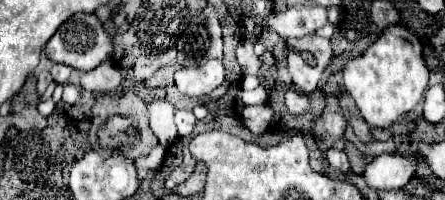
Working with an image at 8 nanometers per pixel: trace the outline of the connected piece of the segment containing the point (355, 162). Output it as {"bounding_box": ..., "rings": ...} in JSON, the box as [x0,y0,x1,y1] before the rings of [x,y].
{"bounding_box":[345,142,367,174],"rings":[[[345,142],[345,152],[347,152],[347,156],[349,156],[351,170],[353,170],[355,174],[361,174],[361,172],[363,172],[363,168],[365,168],[365,164],[367,164],[365,154],[363,154],[363,152],[359,152],[359,150],[355,148],[355,144],[351,144],[351,142]]]}

